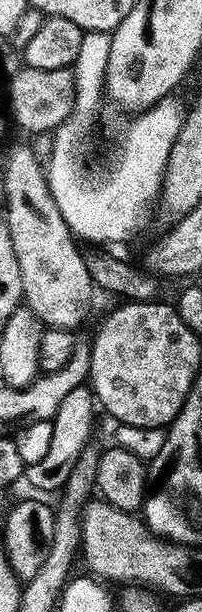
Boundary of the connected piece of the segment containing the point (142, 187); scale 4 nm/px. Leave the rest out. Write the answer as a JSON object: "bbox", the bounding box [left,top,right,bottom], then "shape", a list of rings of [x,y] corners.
{"bbox":[46,32,182,247],"shape":[[[85,32],[82,47],[78,47],[76,64],[71,66],[76,80],[76,98],[69,117],[51,134],[52,158],[46,161],[48,186],[54,195],[54,203],[58,203],[58,211],[62,211],[62,219],[72,229],[73,234],[81,242],[93,241],[96,247],[108,247],[111,241],[128,241],[132,233],[136,233],[148,221],[148,204],[155,202],[160,195],[160,184],[164,182],[164,168],[170,155],[170,147],[174,147],[174,139],[178,135],[182,124],[182,109],[176,99],[165,99],[156,105],[151,105],[144,112],[135,114],[132,121],[124,129],[124,138],[120,141],[120,150],[112,161],[112,170],[105,175],[104,181],[96,181],[94,174],[84,170],[84,152],[88,149],[87,137],[91,135],[92,127],[96,123],[96,116],[100,113],[100,100],[105,100],[104,76],[106,63],[110,59],[111,36],[106,33]]]}

